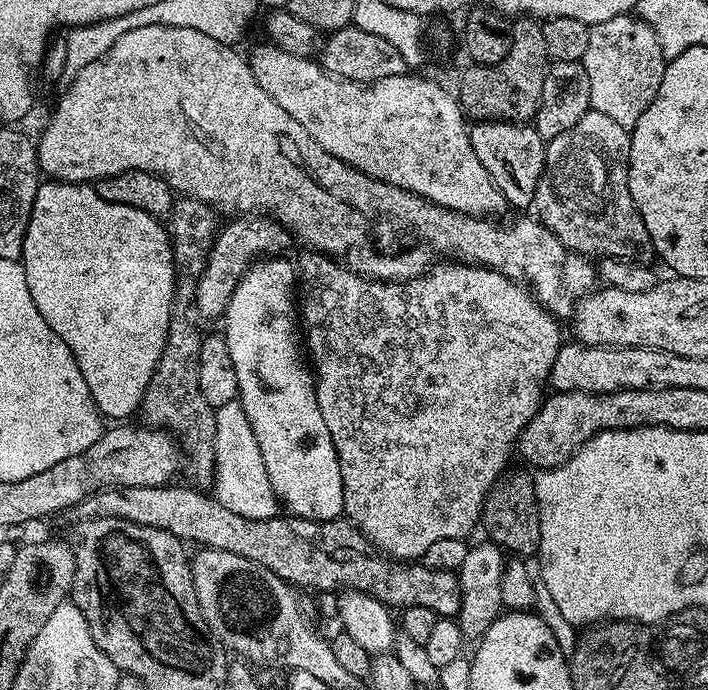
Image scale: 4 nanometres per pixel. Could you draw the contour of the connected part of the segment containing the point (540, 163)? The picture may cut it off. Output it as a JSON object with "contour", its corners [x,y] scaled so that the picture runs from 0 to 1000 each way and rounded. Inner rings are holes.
{"contour":[[[681,174],[665,181],[661,193],[664,206],[681,235],[681,241],[689,243],[689,251],[695,254],[695,262],[706,272],[706,280],[719,297],[729,301],[740,301],[753,294],[757,287],[757,271],[763,262],[763,255],[768,249],[768,216],[771,206],[760,193],[756,184],[739,180],[719,180],[716,174]]]}

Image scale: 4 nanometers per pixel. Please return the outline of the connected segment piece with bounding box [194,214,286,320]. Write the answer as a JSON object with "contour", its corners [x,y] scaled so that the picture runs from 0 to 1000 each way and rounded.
{"contour":[[[356,310],[349,316],[328,316],[322,326],[312,329],[305,338],[305,349],[294,365],[294,383],[288,396],[277,409],[274,446],[278,446],[291,462],[315,459],[322,446],[325,432],[345,400],[345,393],[356,387],[374,368],[390,368],[401,354],[403,332],[383,316],[367,310]]]}

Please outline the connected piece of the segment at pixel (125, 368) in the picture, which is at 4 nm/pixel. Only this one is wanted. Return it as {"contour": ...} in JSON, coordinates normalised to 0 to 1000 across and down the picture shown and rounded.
{"contour":[[[69,259],[58,265],[54,281],[48,287],[48,299],[42,310],[42,322],[34,346],[31,381],[37,391],[37,414],[42,414],[42,432],[48,432],[48,443],[54,443],[54,455],[65,461],[65,472],[99,501],[99,513],[105,513],[105,525],[110,525],[110,536],[116,536],[116,548],[121,548],[121,559],[127,559],[127,571],[133,577],[136,591],[143,604],[158,612],[175,612],[179,603],[192,603],[198,596],[198,584],[206,571],[206,559],[212,559],[212,548],[223,530],[223,519],[229,519],[229,507],[234,501],[237,474],[246,457],[246,436],[251,410],[249,372],[243,368],[243,351],[236,329],[201,304],[189,304],[189,299],[167,299],[161,293],[150,293],[136,280],[130,267],[95,267],[86,261]]]}

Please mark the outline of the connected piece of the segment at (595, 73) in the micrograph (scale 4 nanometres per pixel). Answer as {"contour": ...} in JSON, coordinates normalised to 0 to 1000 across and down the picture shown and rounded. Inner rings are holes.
{"contour":[[[888,20],[835,36],[833,67],[828,67],[822,91],[833,113],[835,161],[856,165],[890,188],[907,171],[907,159],[924,148],[941,88],[924,43],[903,23]]]}

